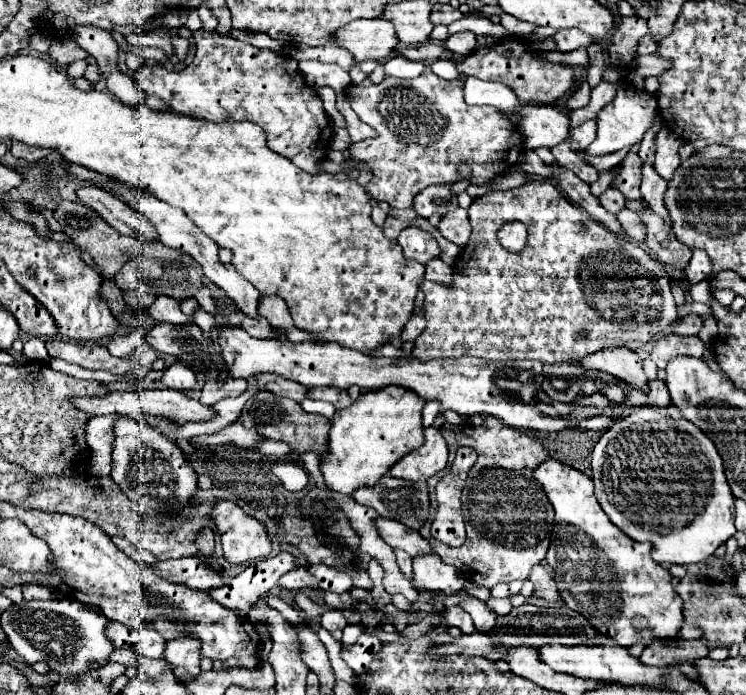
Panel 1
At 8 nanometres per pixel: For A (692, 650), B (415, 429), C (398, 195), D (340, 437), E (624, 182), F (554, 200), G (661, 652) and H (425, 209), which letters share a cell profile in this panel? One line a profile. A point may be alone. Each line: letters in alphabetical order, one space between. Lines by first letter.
A G
B D
C
E
F
H

